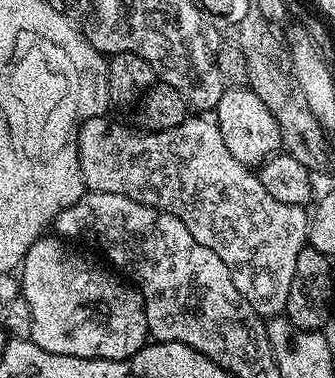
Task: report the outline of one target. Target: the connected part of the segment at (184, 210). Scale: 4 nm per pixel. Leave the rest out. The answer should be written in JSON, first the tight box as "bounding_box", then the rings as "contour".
{"bounding_box":[78,115,308,318],"contour":[[[105,115],[89,116],[87,120],[81,121],[78,129],[78,161],[82,171],[83,185],[91,192],[124,194],[150,208],[159,208],[162,212],[180,218],[180,222],[184,222],[184,226],[188,226],[188,234],[192,234],[192,238],[196,238],[196,242],[200,242],[200,246],[208,246],[208,250],[212,250],[212,254],[216,254],[216,258],[220,258],[220,262],[224,262],[224,266],[228,266],[228,270],[232,274],[232,282],[236,282],[236,290],[240,290],[240,294],[244,294],[244,298],[248,298],[248,306],[252,306],[252,310],[256,310],[256,314],[260,314],[263,318],[283,315],[288,302],[288,290],[292,286],[292,278],[296,274],[296,258],[308,244],[307,209],[288,206],[284,202],[276,202],[276,198],[272,198],[272,194],[268,194],[268,190],[264,190],[257,175],[247,165],[236,162],[236,158],[232,158],[232,153],[228,151],[228,146],[224,146],[224,138],[213,119],[193,120],[193,118],[187,118],[172,130],[163,132],[143,132],[141,130],[129,132],[124,125],[113,124],[112,121],[106,119]]]}

